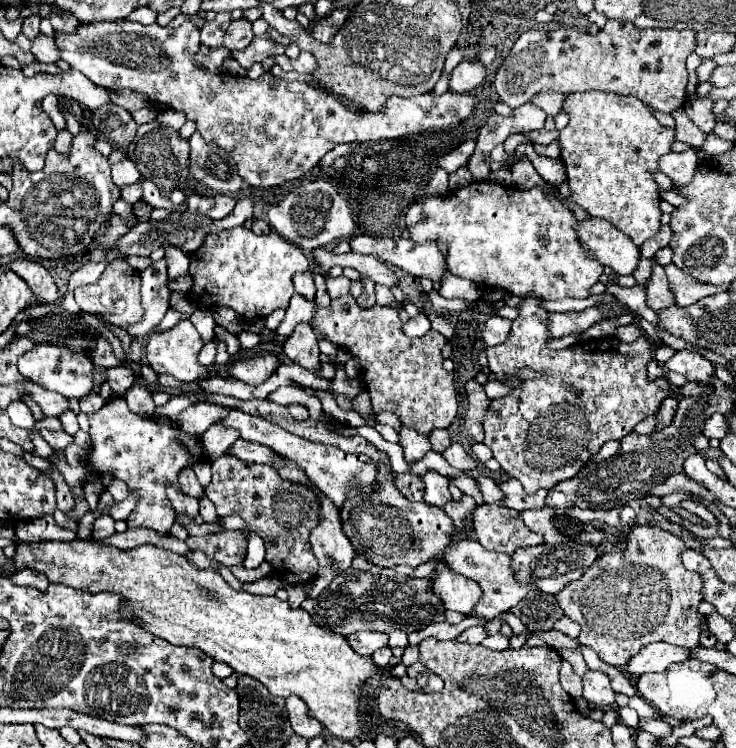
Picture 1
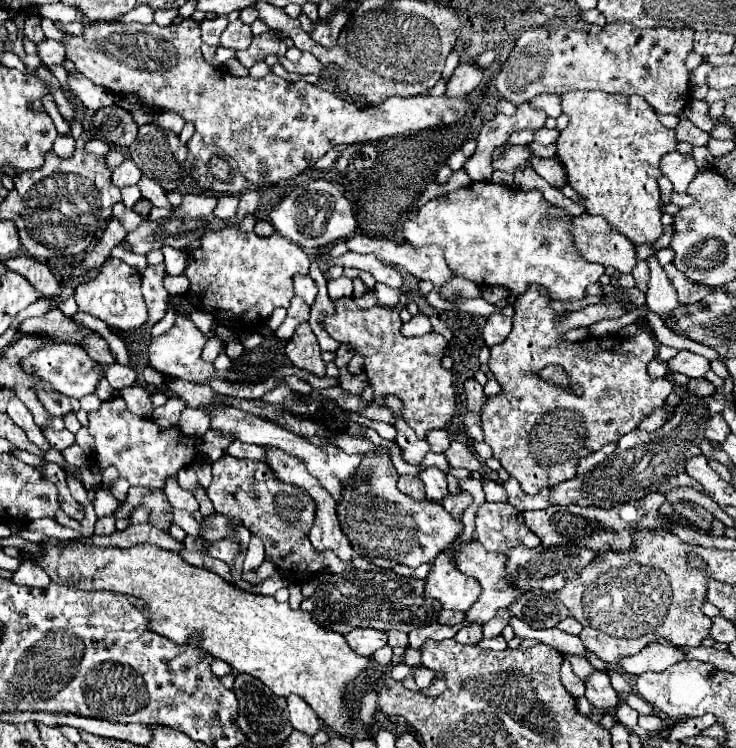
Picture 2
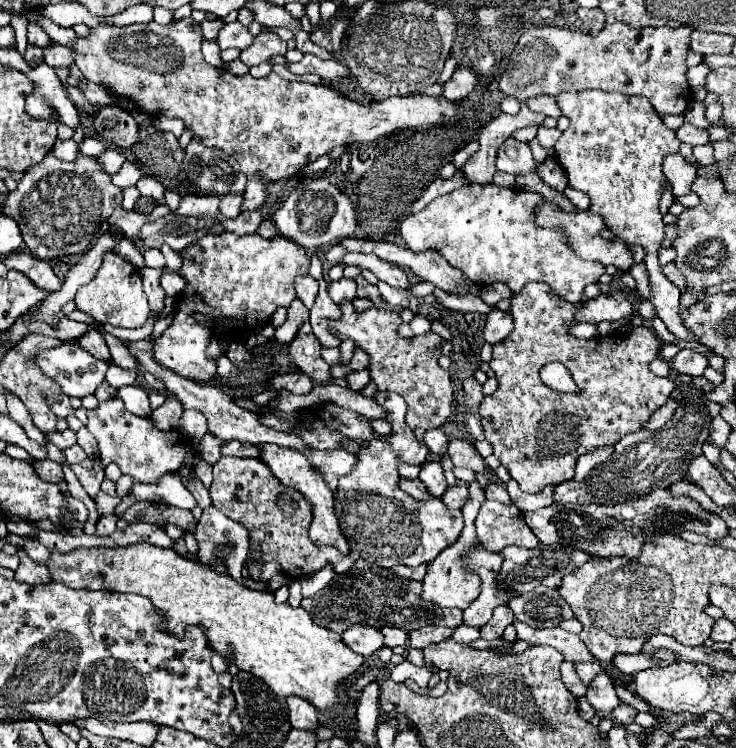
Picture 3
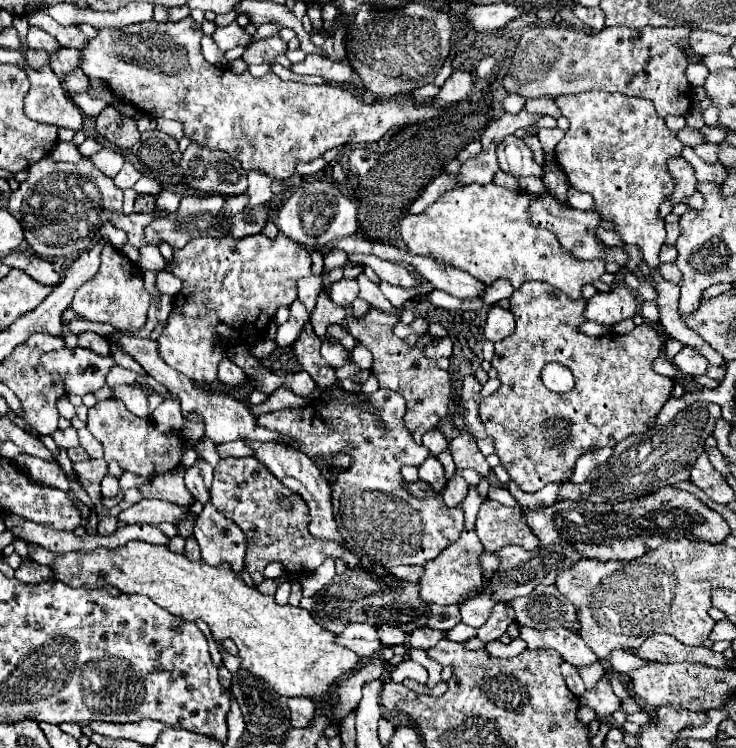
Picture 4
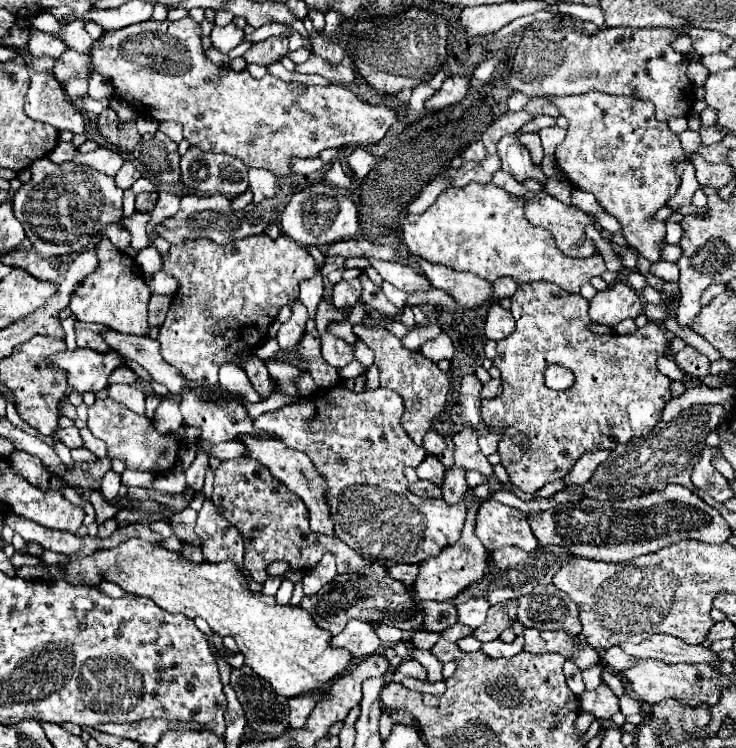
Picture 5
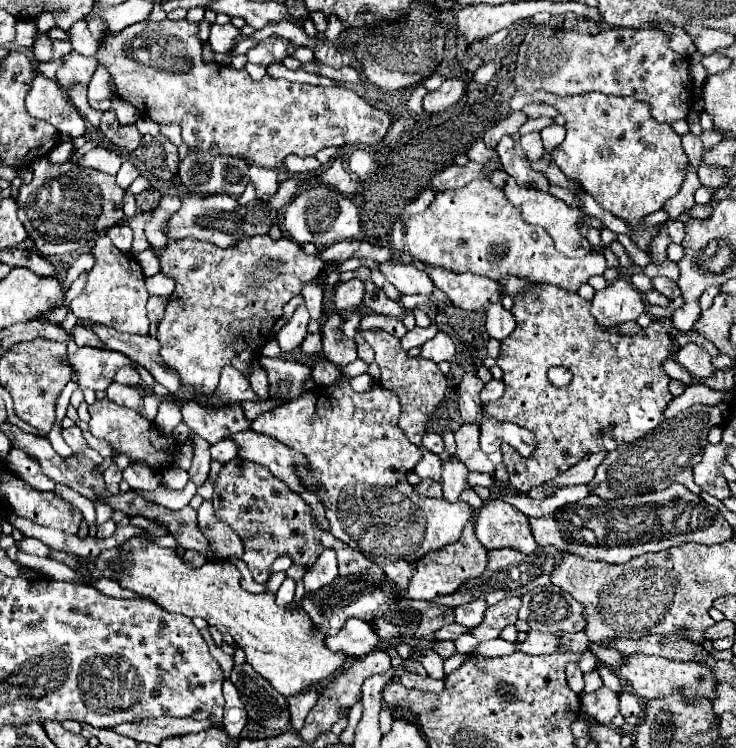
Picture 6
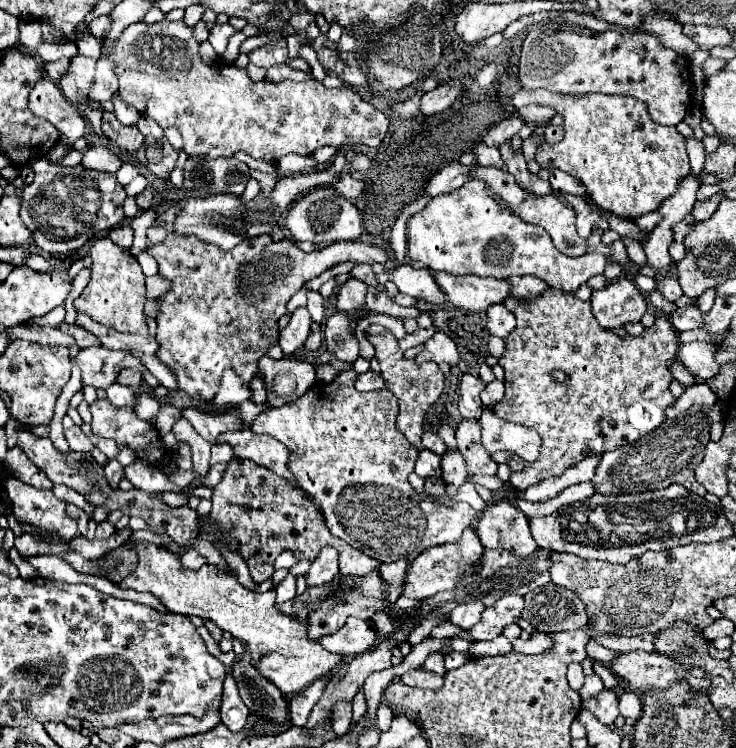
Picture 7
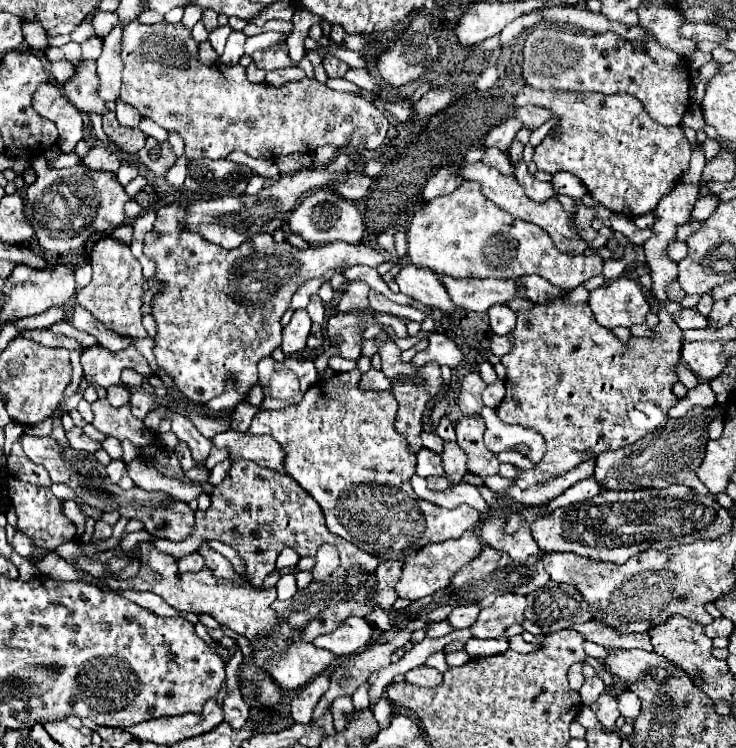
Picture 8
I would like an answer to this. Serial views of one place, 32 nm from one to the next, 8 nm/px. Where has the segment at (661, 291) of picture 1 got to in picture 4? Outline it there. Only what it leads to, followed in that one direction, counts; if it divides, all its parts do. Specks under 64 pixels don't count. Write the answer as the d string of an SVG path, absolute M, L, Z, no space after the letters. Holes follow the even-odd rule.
M590 90L582 94L562 94L554 100L562 116L570 120L570 128L554 150L570 186L592 194L594 212L616 224L614 232L624 240L624 244L640 246L658 294L654 304L658 306L660 318L680 316L680 288L664 280L658 270L660 248L666 238L658 206L672 194L672 178L668 176L664 162L682 152L682 142L676 132L658 118L654 104L646 98Z

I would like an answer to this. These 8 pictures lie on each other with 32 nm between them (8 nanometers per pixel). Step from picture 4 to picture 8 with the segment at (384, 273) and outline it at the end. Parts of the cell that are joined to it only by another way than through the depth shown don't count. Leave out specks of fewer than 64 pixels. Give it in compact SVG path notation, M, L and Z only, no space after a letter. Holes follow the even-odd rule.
M412 264L402 266L394 276L394 282L400 286L400 292L414 298L420 304L440 308L444 312L458 310L452 300L448 300L446 288L440 284L438 276L428 268L416 268Z

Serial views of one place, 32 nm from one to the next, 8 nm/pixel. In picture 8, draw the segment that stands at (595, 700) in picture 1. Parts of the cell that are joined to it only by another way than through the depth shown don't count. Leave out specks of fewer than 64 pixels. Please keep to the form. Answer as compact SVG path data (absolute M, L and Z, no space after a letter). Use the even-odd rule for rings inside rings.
M602 692L602 694L598 696L598 700L592 702L588 708L598 716L600 724L602 724L606 730L610 730L610 732L616 730L614 722L616 722L616 718L620 716L620 712L618 712L618 700L616 700L614 694Z

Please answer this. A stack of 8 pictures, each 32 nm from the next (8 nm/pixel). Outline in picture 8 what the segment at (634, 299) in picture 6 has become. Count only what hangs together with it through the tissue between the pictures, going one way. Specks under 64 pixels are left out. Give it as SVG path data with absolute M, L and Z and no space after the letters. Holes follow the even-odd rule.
M624 276L598 290L592 290L588 304L598 324L610 330L614 330L616 326L644 324L646 314L650 312L640 284Z

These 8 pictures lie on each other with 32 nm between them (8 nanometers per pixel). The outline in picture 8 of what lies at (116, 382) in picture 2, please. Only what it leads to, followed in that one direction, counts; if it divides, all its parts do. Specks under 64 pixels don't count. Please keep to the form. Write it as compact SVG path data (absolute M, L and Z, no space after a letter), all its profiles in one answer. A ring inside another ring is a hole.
M124 370L120 382L126 384L126 386L130 386L130 388L140 388L142 382L144 382L144 376L140 376L138 372L132 372L132 370Z

